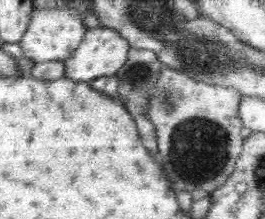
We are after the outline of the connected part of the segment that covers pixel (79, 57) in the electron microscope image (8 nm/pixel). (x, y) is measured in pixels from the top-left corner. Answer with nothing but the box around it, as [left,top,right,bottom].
[64,27,129,82]

